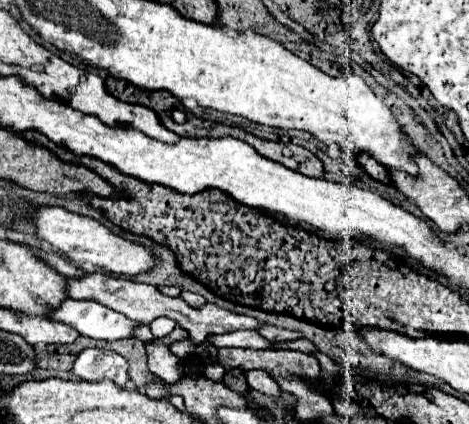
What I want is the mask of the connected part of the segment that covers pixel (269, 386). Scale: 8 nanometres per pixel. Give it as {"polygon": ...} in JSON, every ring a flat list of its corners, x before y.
{"polygon":[[248,370,246,372,246,380,248,380,248,386,262,392,262,394,268,394,268,396,280,396,280,386,276,384,276,380,264,372,264,370]]}

